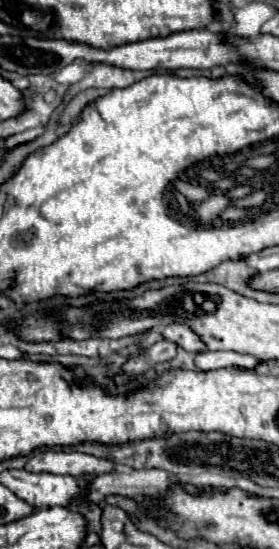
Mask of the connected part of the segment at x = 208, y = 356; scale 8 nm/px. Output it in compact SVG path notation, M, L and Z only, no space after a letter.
M198 352L194 358L198 370L218 370L218 368L246 368L252 370L262 364L260 358L252 358L252 354L238 354L238 352Z

